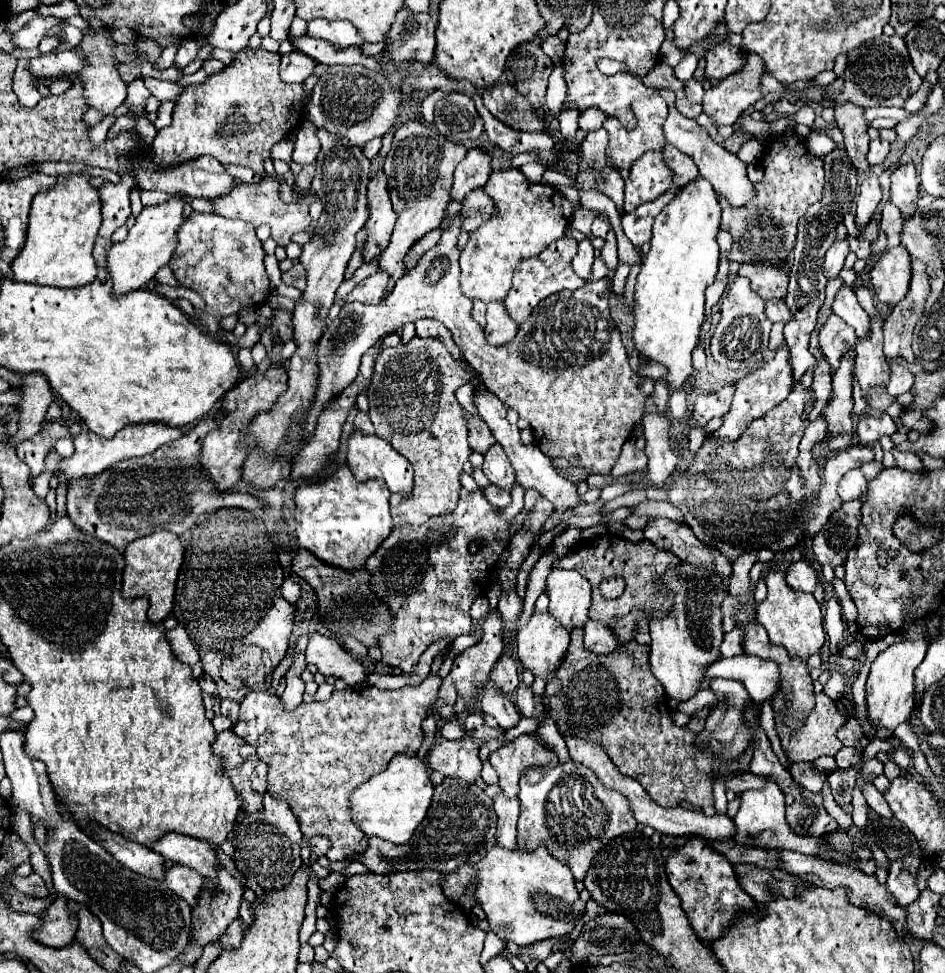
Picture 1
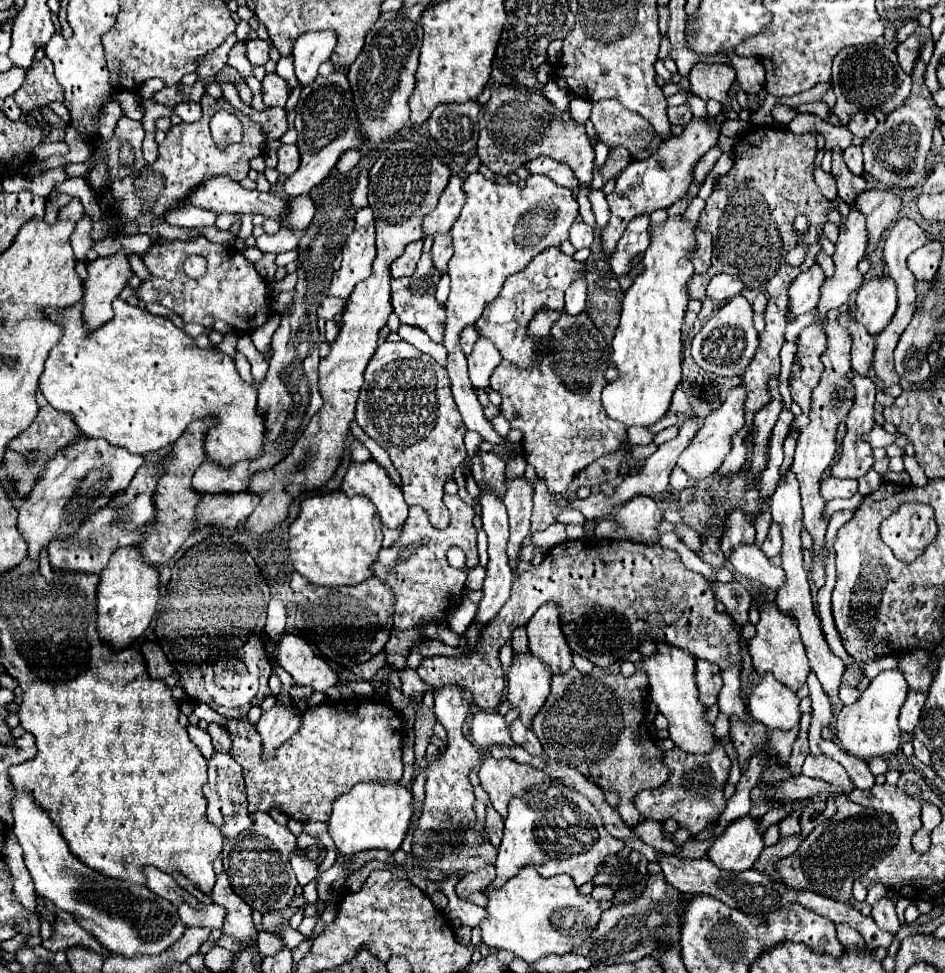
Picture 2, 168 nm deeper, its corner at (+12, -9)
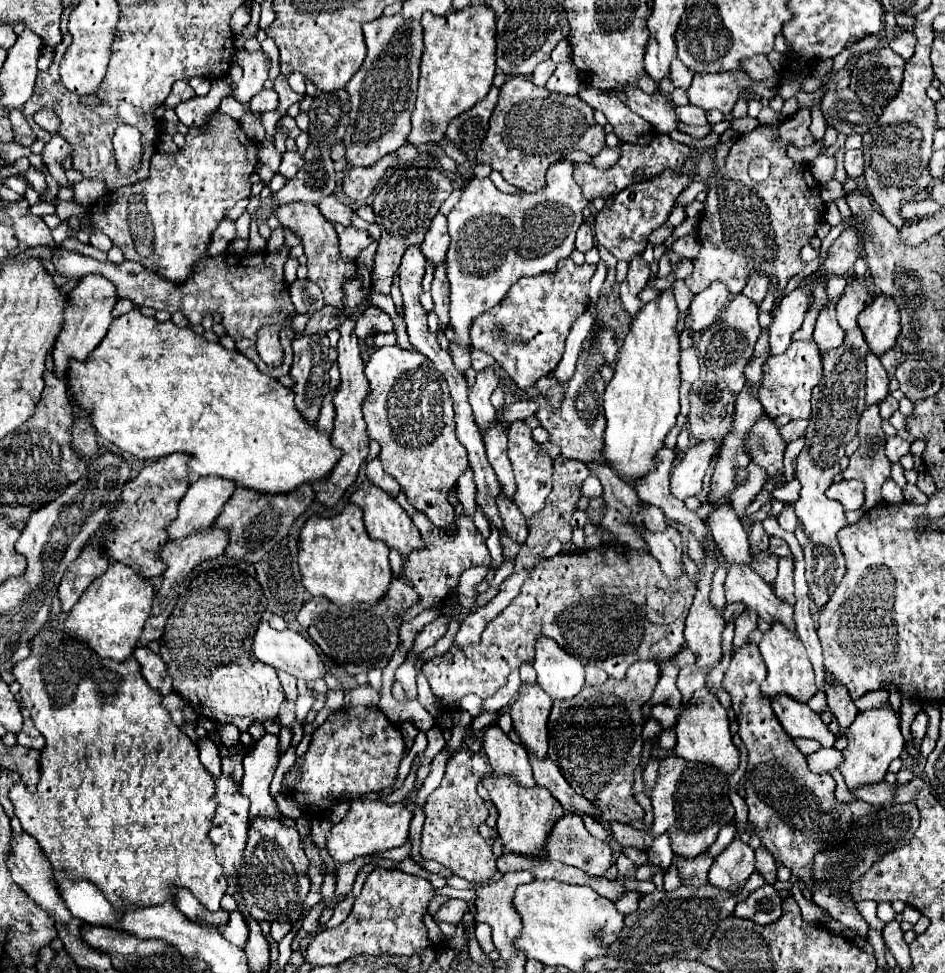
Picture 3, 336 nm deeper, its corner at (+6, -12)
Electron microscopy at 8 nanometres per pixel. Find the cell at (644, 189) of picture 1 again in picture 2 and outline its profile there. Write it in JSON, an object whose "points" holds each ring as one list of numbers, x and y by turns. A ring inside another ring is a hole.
{"points":[[720,113,716,117,716,125,708,125,706,119,692,119,692,123,684,129,682,135,678,137,670,137,666,139,660,149,644,159,644,161,634,161,632,165,628,165,618,177,616,177,616,187,614,191,606,197,608,207,610,207,610,221,606,227,600,229,600,239,602,239,602,253,606,257,606,261,610,261,610,257,616,251,616,243,622,237,626,225,644,213,652,213,656,209,668,209,672,207,678,199,682,199,692,183,692,171,694,165,700,161,700,157,710,151,716,141,718,141,718,129,724,123,724,115]]}

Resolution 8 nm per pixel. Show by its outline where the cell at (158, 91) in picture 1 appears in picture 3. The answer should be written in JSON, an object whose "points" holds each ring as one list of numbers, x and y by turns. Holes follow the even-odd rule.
{"points":[[176,82,174,88,172,88,172,92,170,92,170,96,166,98,164,106,176,108,180,102,190,100,190,98,194,98,194,96,196,96,196,94,194,94,194,90,188,86,188,82]]}

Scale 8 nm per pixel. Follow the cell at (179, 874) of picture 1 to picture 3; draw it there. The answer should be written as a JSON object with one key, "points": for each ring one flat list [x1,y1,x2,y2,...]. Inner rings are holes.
{"points":[[238,910,230,912,230,920,228,920,226,924,222,924,220,932,222,932,222,936,224,936,228,942,232,942,234,946,244,948,246,938,248,938,248,926,246,926,246,922,244,922,242,912,238,912]]}

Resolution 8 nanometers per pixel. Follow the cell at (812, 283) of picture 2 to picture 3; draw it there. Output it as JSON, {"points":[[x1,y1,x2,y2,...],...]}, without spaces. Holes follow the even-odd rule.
{"points":[[796,288,796,290,792,290,782,302,780,302,780,306,776,308,776,312,772,314,774,316,774,320,772,320,772,324,770,324,770,354,782,354,788,346,790,346,790,338,792,338,792,334,802,326,802,322,804,322,804,314,806,314,806,310,810,308,810,292,806,292,806,288]]}

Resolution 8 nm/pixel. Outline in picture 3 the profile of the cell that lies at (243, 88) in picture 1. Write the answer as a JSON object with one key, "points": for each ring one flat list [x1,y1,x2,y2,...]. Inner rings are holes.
{"points":[[216,110,206,132,192,126,186,134,186,144,174,154,154,156,150,164,150,176,140,184,140,188,118,188,116,192,104,194,92,208,92,224,98,226,114,246,118,246,126,258,144,264,146,268,160,272,168,280,182,282,190,276,194,262,206,256,206,246,210,234,224,218,224,212,232,208,238,200,250,198,250,174,258,164,258,146,242,130,240,122]]}

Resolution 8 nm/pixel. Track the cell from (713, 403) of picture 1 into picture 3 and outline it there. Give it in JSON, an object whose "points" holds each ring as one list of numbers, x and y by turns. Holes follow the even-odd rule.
{"points":[[642,502,640,516,642,516,644,524,646,524,650,530,662,530,662,528,666,526,664,512,662,512,660,508,654,508,654,506,650,506,650,504,644,504,644,502]]}

